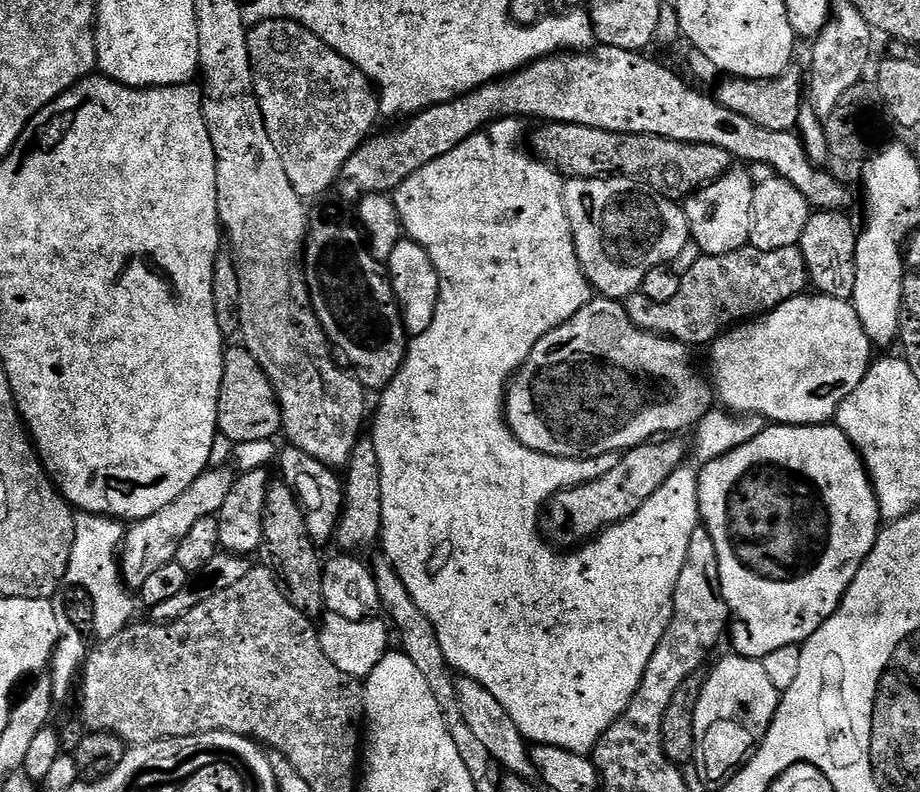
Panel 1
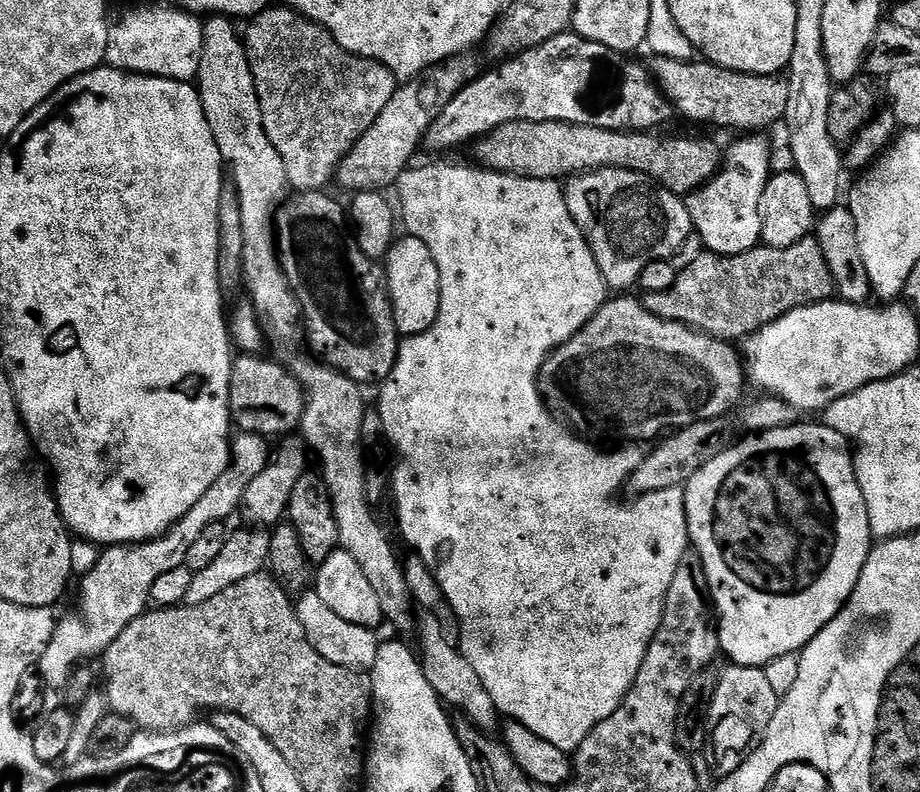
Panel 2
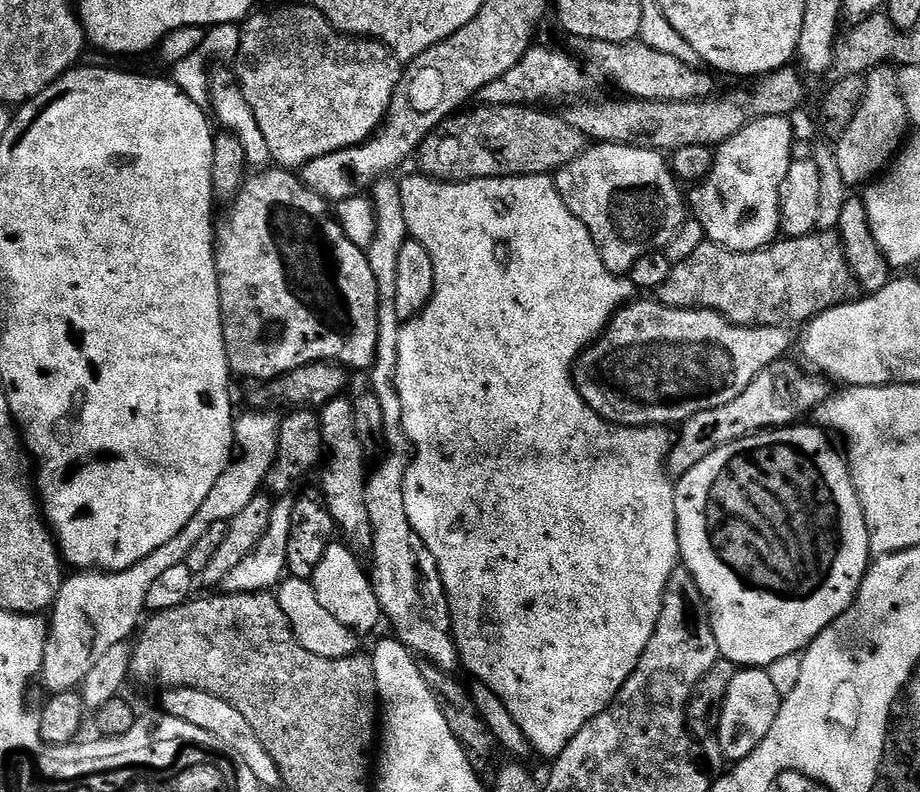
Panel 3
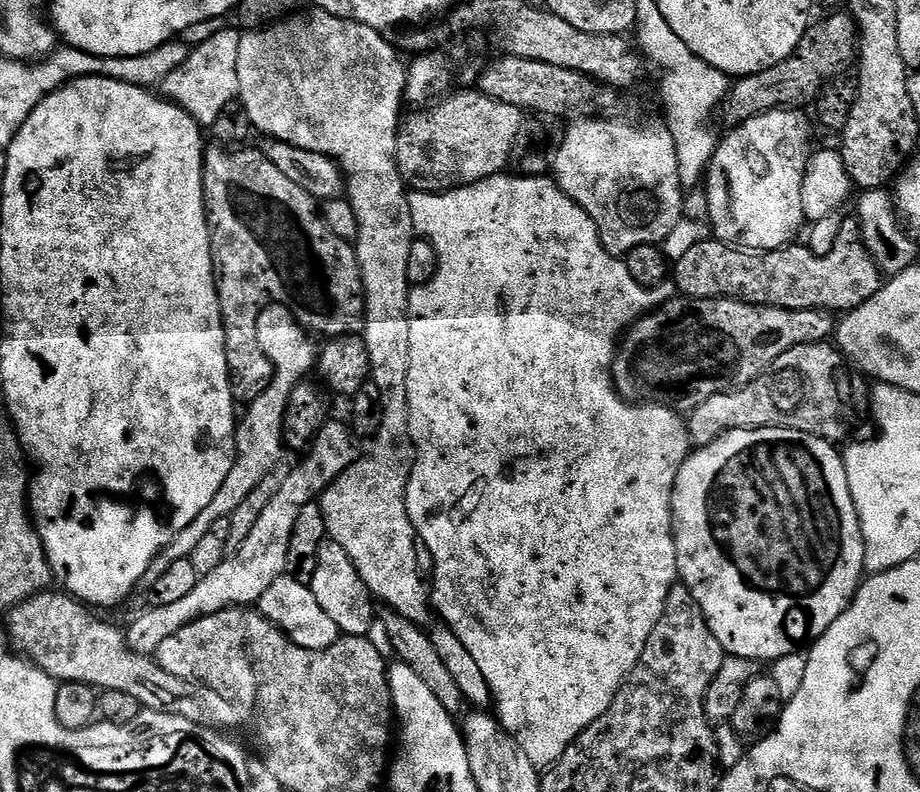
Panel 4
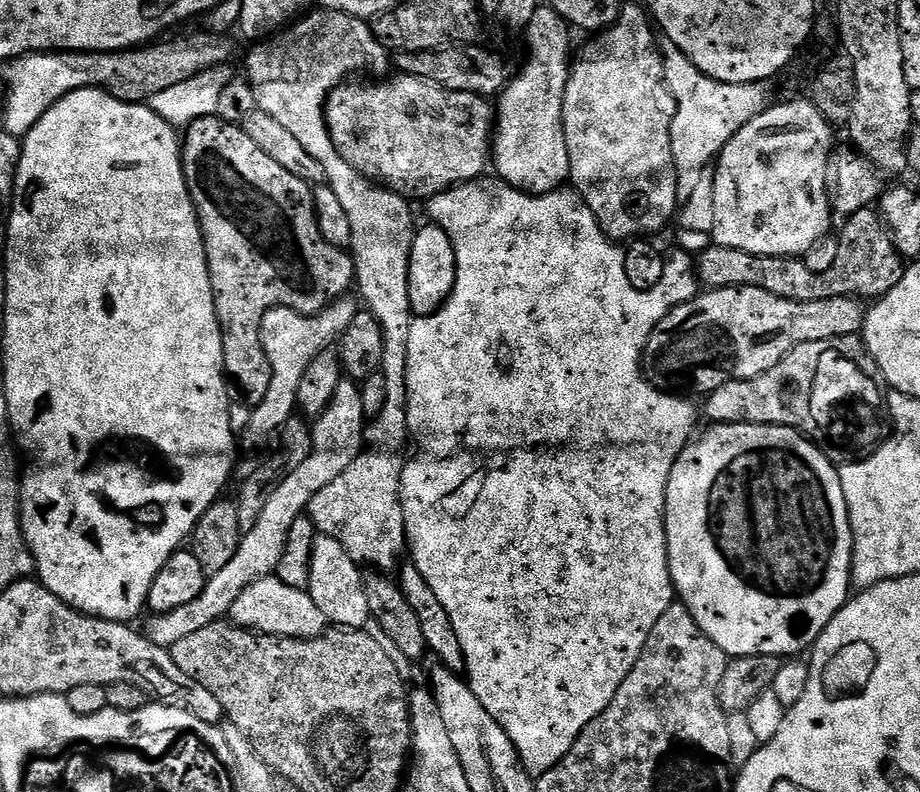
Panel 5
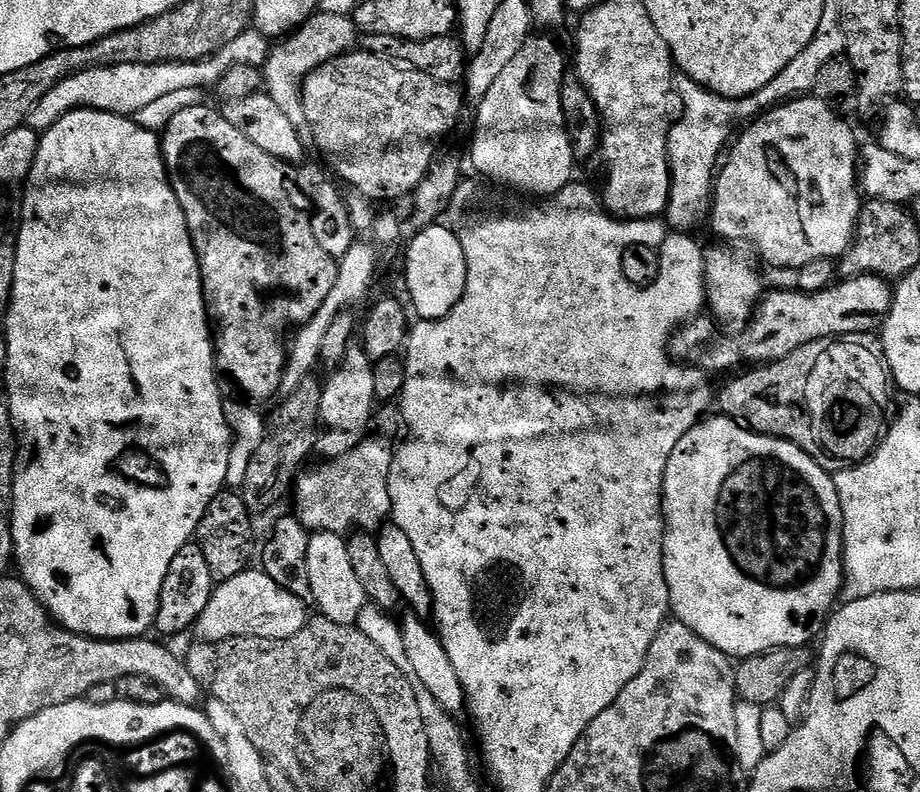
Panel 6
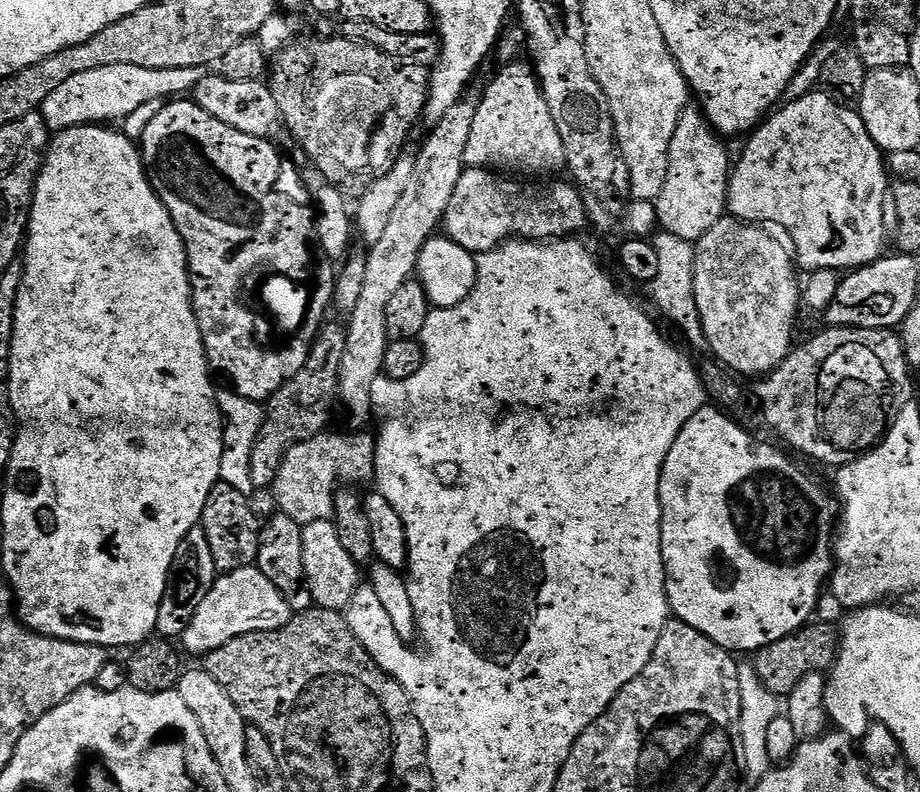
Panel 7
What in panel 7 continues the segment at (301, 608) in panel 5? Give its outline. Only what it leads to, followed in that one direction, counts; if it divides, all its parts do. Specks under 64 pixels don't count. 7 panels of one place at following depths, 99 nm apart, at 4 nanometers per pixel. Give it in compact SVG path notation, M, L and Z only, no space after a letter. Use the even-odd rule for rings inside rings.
M254 566L225 572L212 583L206 598L202 598L198 610L190 618L190 626L186 626L182 643L190 655L203 658L239 636L276 632L292 621L294 608L288 604L291 603Z

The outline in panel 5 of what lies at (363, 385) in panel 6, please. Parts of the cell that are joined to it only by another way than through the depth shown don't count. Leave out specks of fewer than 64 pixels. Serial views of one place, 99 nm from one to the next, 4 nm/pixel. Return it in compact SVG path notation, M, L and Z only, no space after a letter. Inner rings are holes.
M345 378L334 393L334 398L330 398L330 406L326 406L326 410L315 417L311 430L312 449L306 462L302 462L302 466L286 474L283 482L275 488L273 494L270 494L270 499L255 520L254 526L241 537L239 548L229 565L209 577L202 594L194 598L189 606L182 606L170 614L151 615L144 626L148 640L170 650L179 639L221 621L231 611L235 599L242 594L246 586L275 573L278 561L285 550L286 534L293 526L294 519L307 511L308 504L319 490L330 486L330 482L334 482L338 474L346 474L346 470L350 470L350 466L359 458L360 453L365 451L366 417L362 410L360 384Z

